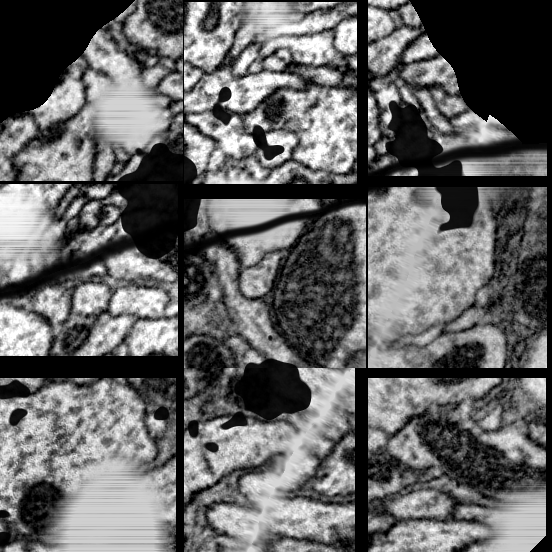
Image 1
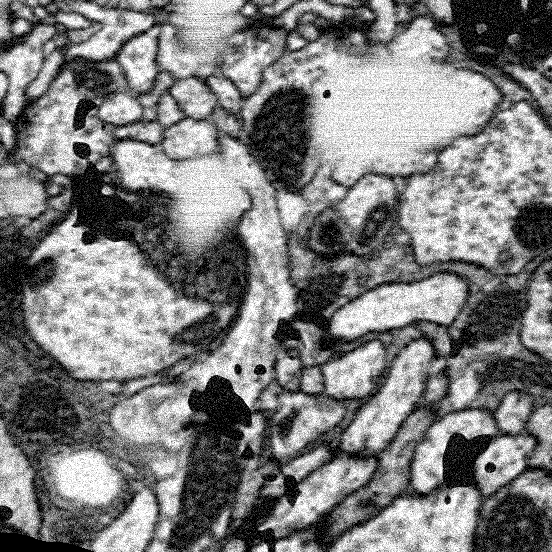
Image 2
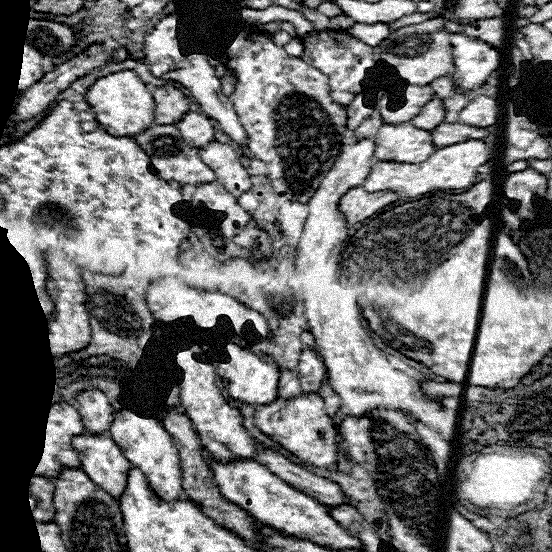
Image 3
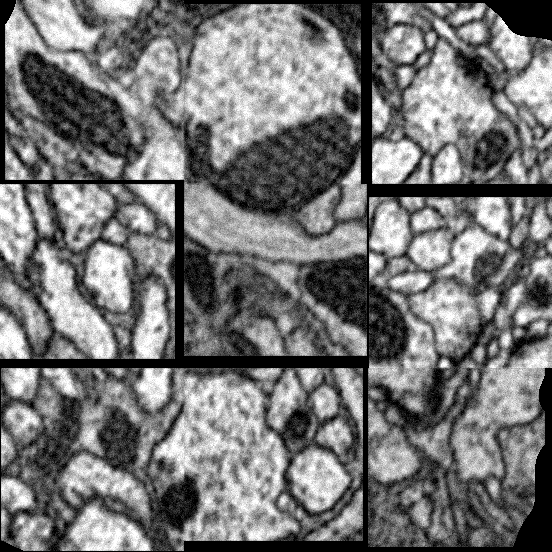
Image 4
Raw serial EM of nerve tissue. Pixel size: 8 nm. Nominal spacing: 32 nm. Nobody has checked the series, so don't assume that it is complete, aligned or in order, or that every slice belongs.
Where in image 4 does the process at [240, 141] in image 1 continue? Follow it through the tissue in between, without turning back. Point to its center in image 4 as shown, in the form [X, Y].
[492, 210]

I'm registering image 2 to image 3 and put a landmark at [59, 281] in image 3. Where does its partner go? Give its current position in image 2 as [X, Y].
[551, 282]

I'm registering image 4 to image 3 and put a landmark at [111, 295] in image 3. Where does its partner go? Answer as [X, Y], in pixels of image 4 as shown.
[133, 446]

